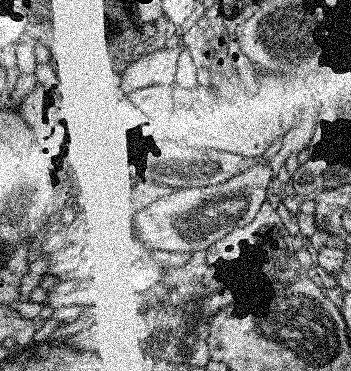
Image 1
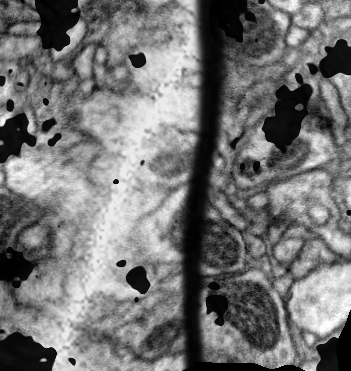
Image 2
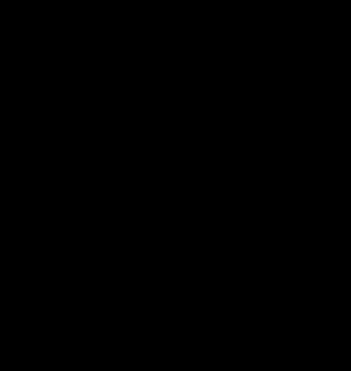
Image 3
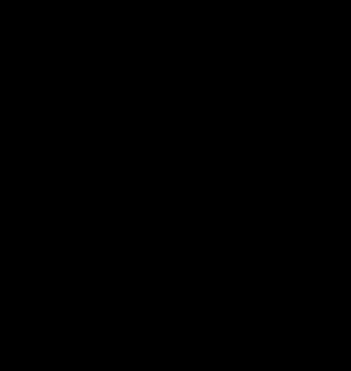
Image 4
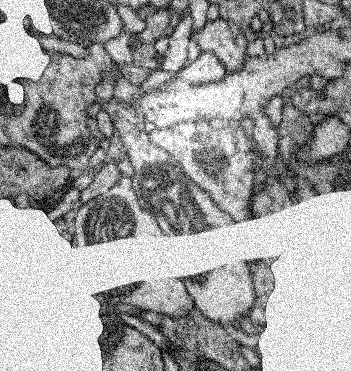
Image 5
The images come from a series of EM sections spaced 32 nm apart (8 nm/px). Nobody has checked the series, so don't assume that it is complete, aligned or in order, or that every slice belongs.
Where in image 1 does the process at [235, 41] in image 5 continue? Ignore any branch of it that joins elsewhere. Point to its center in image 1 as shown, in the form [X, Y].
[156, 67]

